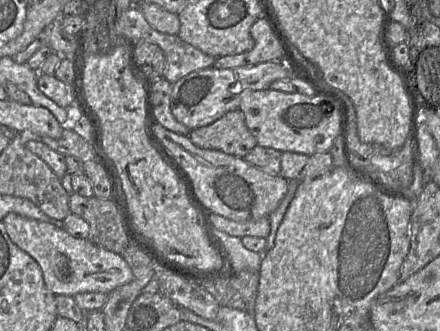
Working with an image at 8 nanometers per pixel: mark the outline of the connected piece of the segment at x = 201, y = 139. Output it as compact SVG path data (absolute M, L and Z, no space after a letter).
M239 109L226 113L207 126L190 130L188 137L199 148L221 151L238 158L244 158L258 145Z

